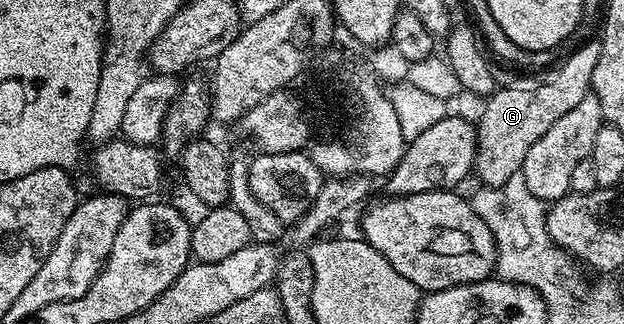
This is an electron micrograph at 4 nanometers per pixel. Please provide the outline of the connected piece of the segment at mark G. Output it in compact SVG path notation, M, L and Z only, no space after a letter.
M586 42L573 49L551 71L550 80L539 84L526 84L523 88L499 87L494 95L485 101L482 117L476 120L478 154L476 176L487 188L503 188L508 178L519 175L528 150L545 134L552 122L573 110L585 96L591 95L592 70L596 70L596 58L602 53L601 43Z

